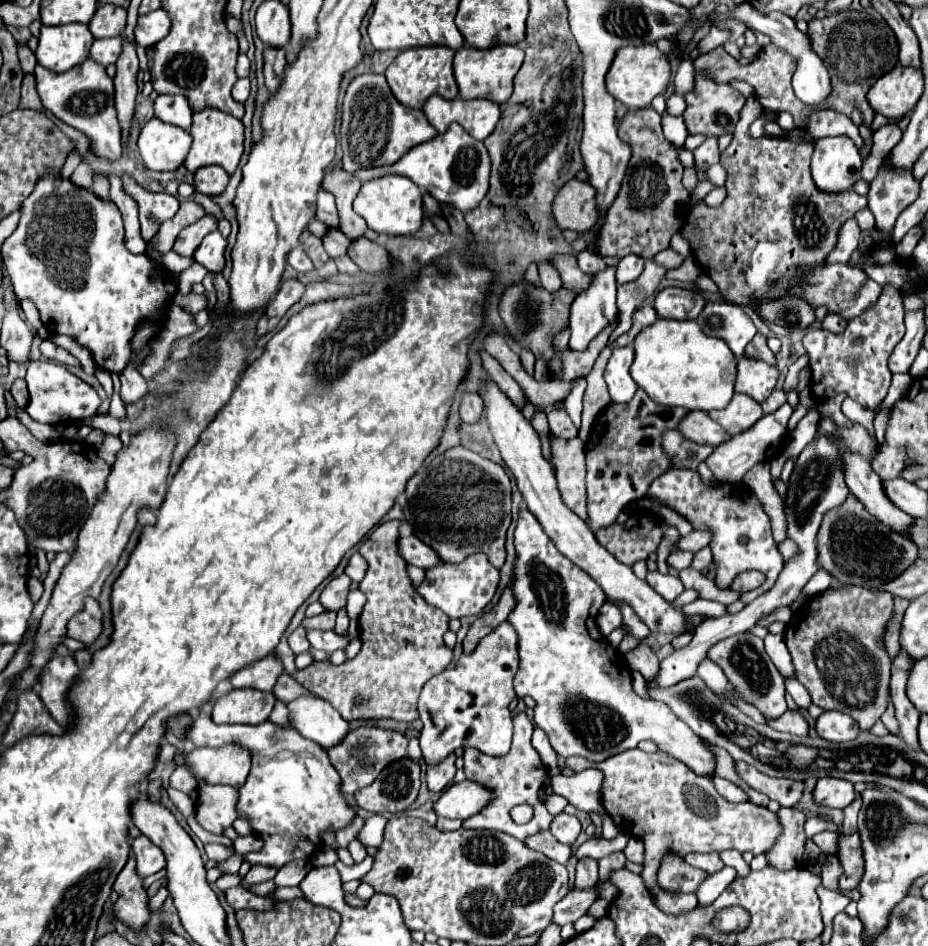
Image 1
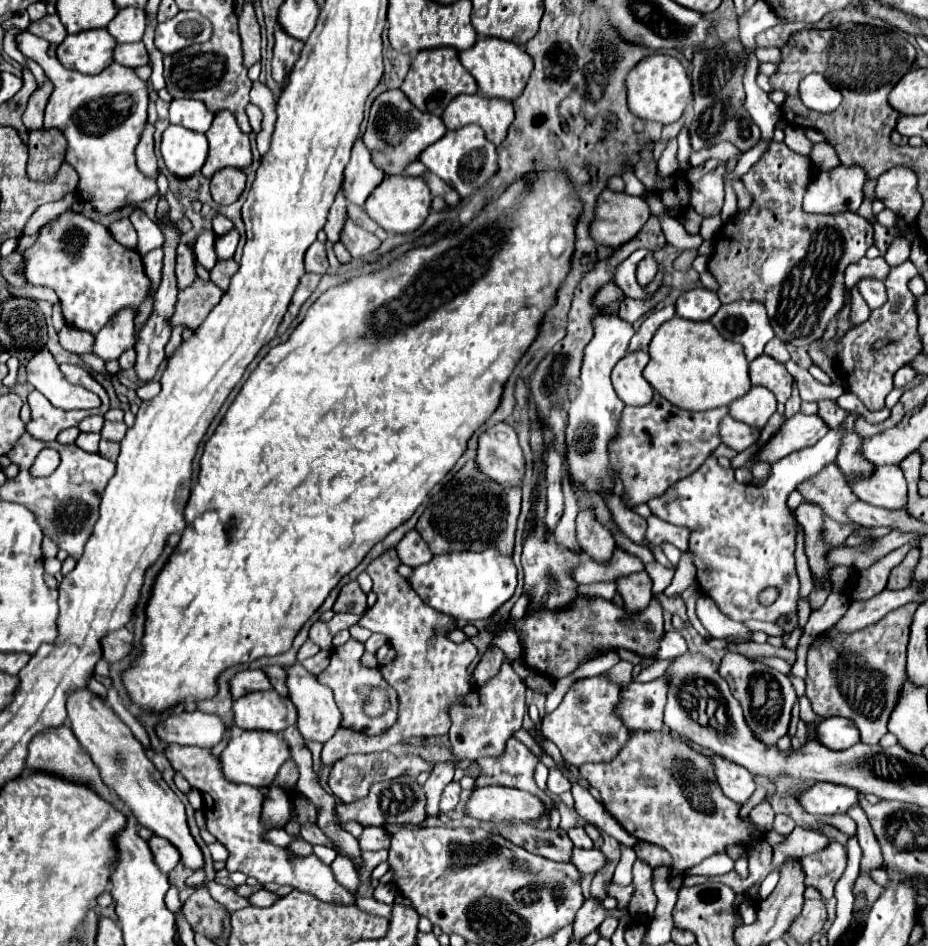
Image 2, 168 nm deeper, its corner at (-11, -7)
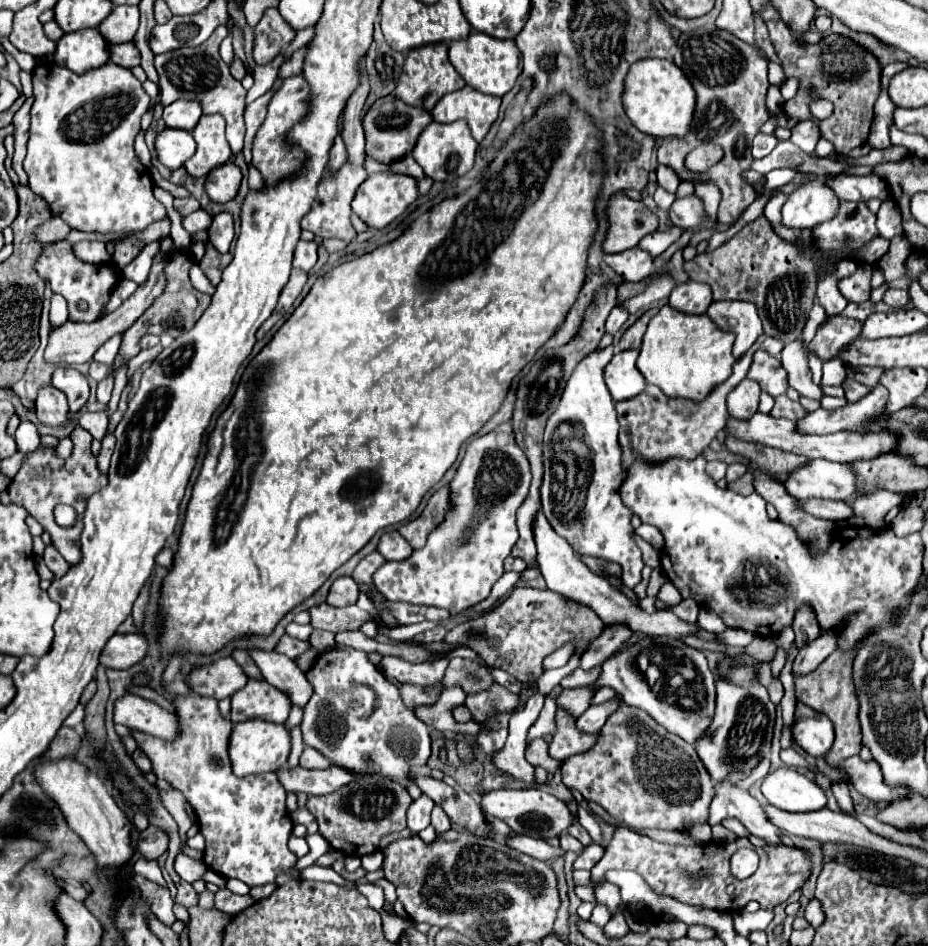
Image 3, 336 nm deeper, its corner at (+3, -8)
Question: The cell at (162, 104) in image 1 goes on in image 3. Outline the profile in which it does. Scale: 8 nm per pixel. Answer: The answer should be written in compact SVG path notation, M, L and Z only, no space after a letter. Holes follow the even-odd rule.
M178 100L164 108L164 122L170 128L194 130L202 116L202 106L194 100Z

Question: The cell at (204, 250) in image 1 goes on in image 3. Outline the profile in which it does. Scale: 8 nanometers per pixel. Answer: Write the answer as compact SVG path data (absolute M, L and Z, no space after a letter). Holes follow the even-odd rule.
M220 212L214 216L210 228L208 228L210 244L218 248L218 252L228 252L230 242L234 238L234 218L230 212Z

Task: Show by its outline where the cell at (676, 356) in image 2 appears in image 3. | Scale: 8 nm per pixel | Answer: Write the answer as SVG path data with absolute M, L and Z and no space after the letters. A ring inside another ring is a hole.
M662 306L660 312L650 320L644 334L638 370L648 384L662 388L666 396L680 396L700 402L712 392L716 384L730 376L734 364L732 344L734 334L720 330L710 316L684 314L676 312L672 306Z

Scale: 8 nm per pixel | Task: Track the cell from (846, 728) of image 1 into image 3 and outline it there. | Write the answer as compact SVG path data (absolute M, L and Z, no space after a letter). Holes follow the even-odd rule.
M798 702L792 736L794 736L796 744L802 746L810 756L824 756L832 746L834 728L832 728L828 716Z

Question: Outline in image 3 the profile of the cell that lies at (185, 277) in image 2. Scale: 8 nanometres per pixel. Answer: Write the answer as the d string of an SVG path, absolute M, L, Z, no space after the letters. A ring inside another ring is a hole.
M160 252L156 258L154 258L154 264L152 264L152 270L150 270L150 276L148 276L148 282L144 286L138 286L138 290L114 312L110 312L108 316L104 318L98 318L90 324L86 322L72 322L68 320L66 324L62 324L58 330L50 332L50 340L48 340L48 346L46 346L46 352L44 352L44 360L50 362L50 364L62 364L62 366L74 366L74 364L86 364L92 360L94 352L108 340L112 338L114 334L120 334L120 332L126 332L134 320L138 320L138 316L142 316L142 312L154 302L156 296L162 294L162 288L164 288L164 272L162 272L162 264L166 264L166 254Z

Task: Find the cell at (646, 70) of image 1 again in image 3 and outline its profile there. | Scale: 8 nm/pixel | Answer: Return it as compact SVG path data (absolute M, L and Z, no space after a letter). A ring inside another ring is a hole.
M640 60L632 64L626 76L626 92L622 96L624 108L632 124L654 138L684 138L690 130L694 108L696 108L696 92L684 72L670 60Z

